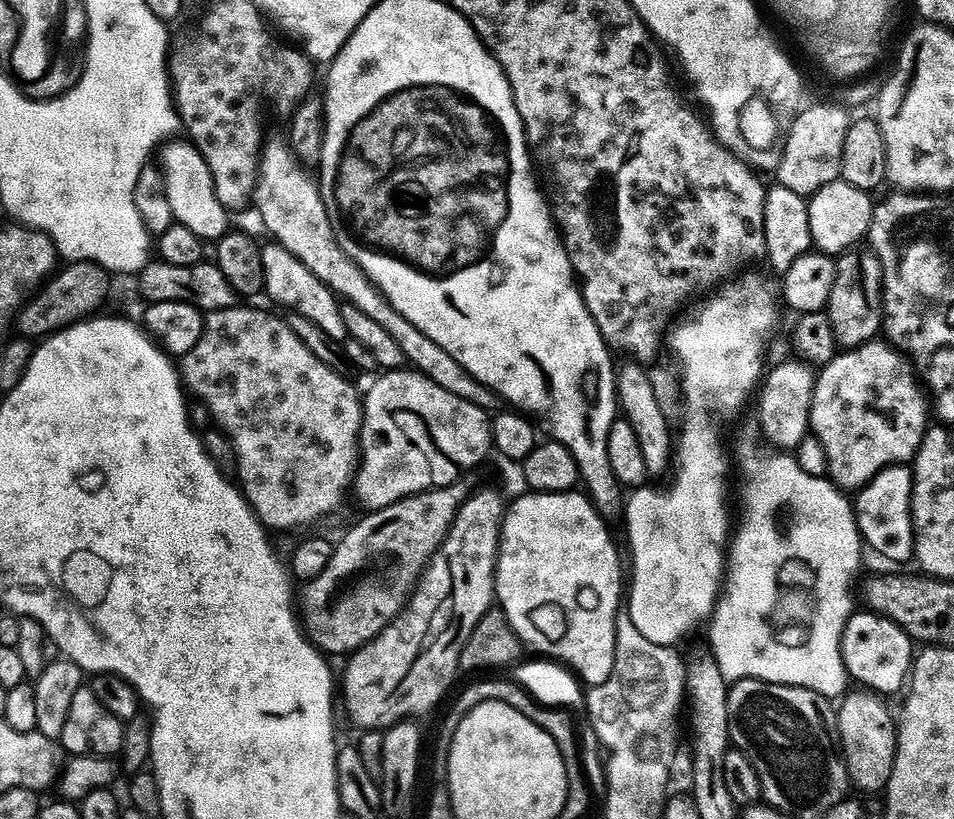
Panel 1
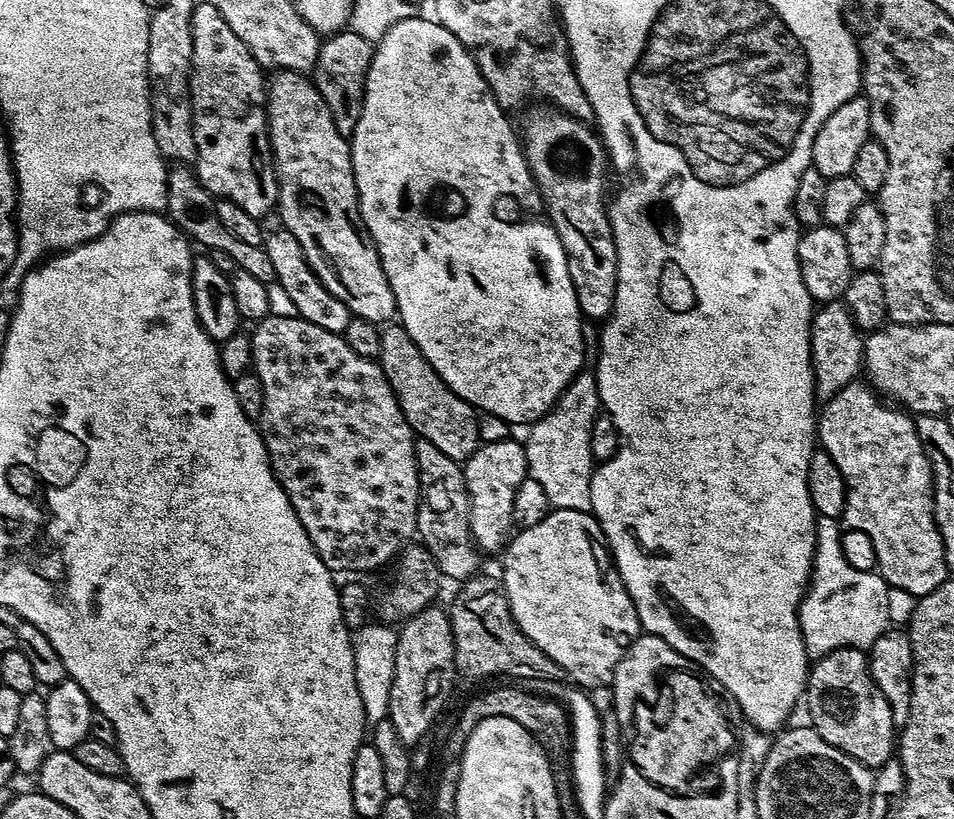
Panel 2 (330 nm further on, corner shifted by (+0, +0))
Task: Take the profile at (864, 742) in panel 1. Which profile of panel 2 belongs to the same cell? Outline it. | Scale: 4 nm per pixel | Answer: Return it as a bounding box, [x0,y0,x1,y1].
[806,648,898,770]

